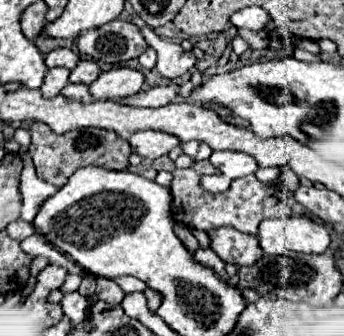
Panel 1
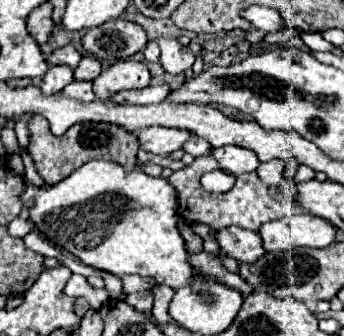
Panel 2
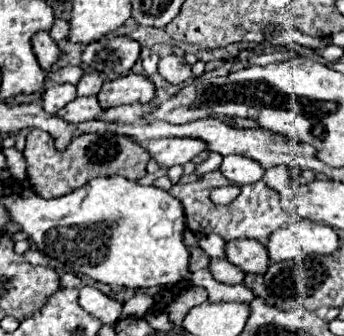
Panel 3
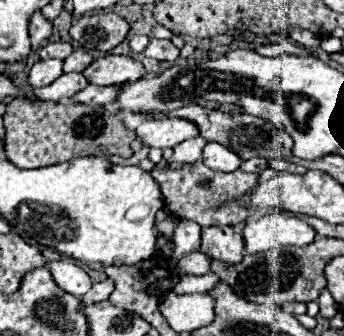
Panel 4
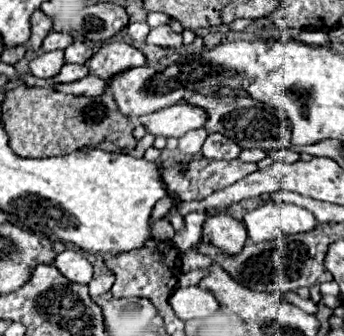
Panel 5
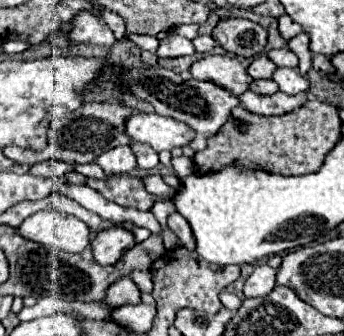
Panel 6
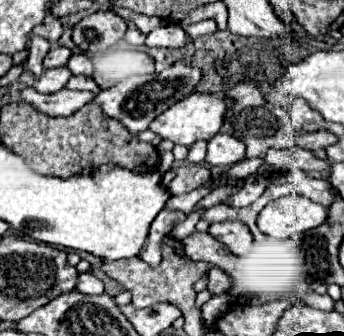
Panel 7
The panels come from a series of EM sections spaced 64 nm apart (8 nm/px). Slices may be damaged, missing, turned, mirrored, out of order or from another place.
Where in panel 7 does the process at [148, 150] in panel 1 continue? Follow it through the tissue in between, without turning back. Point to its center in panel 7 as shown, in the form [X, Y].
[200, 117]

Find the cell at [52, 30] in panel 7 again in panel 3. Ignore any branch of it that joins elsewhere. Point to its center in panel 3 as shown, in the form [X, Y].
[59, 31]

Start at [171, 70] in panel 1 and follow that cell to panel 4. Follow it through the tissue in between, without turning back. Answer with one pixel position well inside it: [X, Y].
[162, 51]

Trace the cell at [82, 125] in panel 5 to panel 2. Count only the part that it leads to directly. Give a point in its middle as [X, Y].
[56, 158]

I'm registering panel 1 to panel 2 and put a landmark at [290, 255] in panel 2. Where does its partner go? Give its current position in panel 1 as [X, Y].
[284, 259]

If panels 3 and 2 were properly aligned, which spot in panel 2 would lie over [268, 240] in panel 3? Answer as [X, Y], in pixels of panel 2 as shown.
[259, 230]

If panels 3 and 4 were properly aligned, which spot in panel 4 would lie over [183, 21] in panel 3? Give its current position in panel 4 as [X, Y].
[177, 5]

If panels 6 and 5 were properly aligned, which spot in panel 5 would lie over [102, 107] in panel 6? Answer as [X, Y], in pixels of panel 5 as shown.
[234, 95]

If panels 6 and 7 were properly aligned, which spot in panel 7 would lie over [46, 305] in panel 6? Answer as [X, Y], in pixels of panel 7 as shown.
[305, 293]

